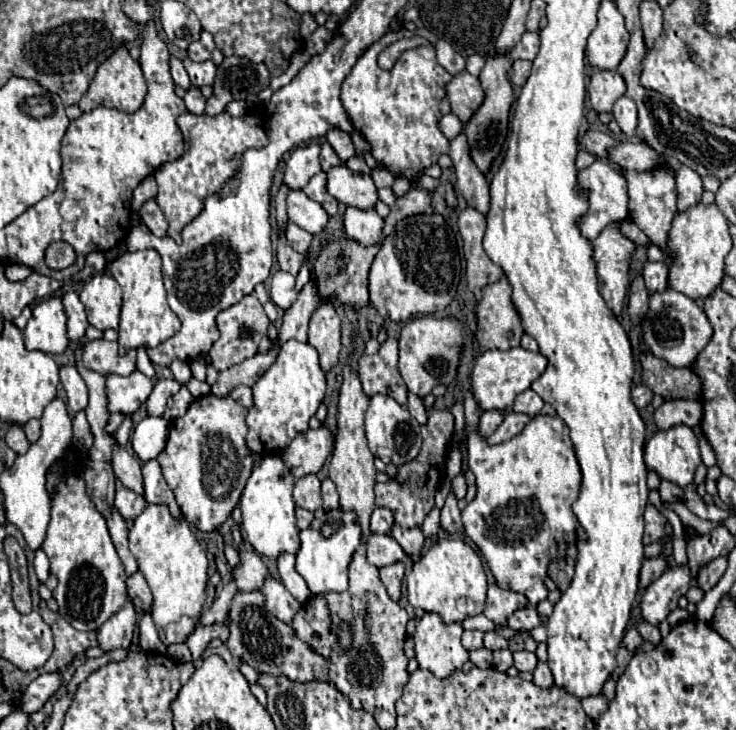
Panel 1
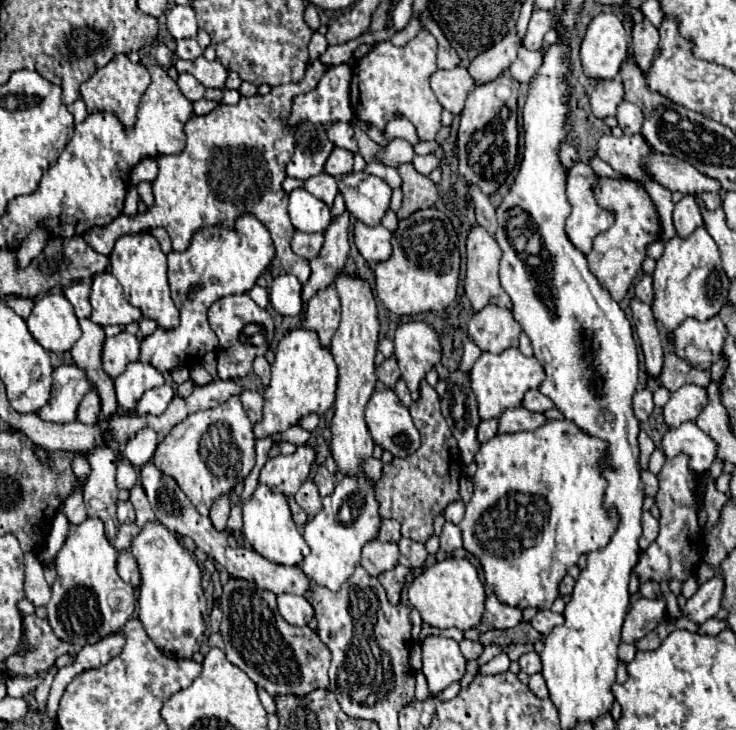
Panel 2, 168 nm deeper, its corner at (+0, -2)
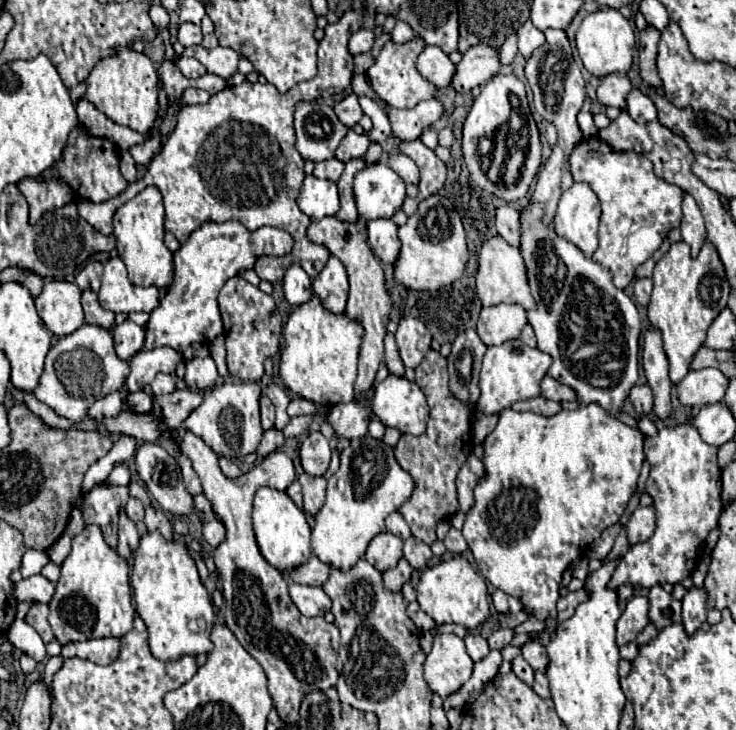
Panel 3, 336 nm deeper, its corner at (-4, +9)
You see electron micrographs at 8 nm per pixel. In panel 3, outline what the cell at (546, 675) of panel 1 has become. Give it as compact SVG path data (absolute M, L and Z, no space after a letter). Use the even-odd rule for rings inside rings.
M537 671L537 673L535 673L533 689L537 691L537 695L541 695L541 697L549 697L549 683L547 683L545 673L541 673L541 671Z

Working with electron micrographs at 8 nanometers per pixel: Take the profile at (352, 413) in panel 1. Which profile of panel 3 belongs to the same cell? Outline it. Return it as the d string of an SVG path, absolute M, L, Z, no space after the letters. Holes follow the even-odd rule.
M323 217L319 221L311 221L307 229L307 237L317 245L327 247L329 253L337 257L347 269L351 289L349 289L345 315L363 327L363 337L361 337L363 343L359 351L359 375L355 381L355 401L365 401L369 389L373 387L375 373L383 361L383 337L385 337L385 327L389 323L389 311L391 311L391 299L385 289L383 269L367 243L363 221L355 221L353 225L349 225L349 223L337 221L335 217Z

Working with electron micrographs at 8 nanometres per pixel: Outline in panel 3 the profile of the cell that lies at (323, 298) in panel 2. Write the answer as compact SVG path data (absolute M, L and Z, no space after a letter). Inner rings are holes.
M331 257L325 269L313 279L313 293L327 311L339 315L345 311L347 291L349 291L349 283L347 283L345 267L341 265L341 261Z

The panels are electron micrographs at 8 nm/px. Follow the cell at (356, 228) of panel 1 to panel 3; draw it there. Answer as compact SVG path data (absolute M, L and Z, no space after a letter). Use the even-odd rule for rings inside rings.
M391 219L367 221L367 237L373 253L383 263L395 263L397 253L401 249L401 241L397 237L397 225Z

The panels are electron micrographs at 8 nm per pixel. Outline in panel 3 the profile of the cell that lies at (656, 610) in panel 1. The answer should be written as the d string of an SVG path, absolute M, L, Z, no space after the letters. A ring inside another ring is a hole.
M633 595L617 621L617 645L635 641L637 633L647 623L649 623L649 599L645 595Z

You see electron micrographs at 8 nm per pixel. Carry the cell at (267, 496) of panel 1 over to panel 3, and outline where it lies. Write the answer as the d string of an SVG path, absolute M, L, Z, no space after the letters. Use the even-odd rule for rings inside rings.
M273 487L257 489L253 501L253 529L263 557L279 571L293 569L293 565L301 565L311 557L311 529L303 511L289 499L285 491L277 491Z

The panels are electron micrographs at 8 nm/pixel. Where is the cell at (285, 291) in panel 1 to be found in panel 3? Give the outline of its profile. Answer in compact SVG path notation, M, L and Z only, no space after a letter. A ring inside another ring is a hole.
M291 265L283 277L283 295L291 305L303 305L313 297L311 277L301 269L301 265Z

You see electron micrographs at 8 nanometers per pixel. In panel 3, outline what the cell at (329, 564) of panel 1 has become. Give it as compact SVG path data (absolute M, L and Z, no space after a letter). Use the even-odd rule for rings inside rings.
M371 435L353 439L351 445L341 451L341 467L329 477L325 505L315 515L311 535L313 553L323 563L339 571L349 571L365 555L369 541L385 531L385 517L397 511L411 493L413 479L397 465L391 447Z

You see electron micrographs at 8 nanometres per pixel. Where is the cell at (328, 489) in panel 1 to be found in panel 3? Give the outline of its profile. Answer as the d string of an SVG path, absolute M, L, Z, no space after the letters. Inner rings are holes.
M309 433L301 443L301 463L309 475L325 475L331 461L329 441L321 433Z

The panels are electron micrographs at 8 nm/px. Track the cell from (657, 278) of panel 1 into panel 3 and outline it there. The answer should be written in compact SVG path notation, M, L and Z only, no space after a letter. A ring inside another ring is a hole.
M643 277L643 279L637 279L635 281L635 299L641 305L649 305L651 291L653 291L653 281L649 277Z

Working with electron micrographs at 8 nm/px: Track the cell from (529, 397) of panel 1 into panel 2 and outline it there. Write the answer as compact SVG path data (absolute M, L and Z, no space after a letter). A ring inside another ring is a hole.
M529 390L523 398L523 406L531 412L545 412L549 408L555 408L555 404L545 394L541 394L539 390Z

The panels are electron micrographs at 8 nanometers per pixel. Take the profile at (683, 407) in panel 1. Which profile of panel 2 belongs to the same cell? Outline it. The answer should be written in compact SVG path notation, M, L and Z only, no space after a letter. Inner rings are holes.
M695 384L681 386L677 392L671 394L671 400L663 408L665 422L673 428L681 426L683 422L693 422L707 406L707 402L707 388Z

